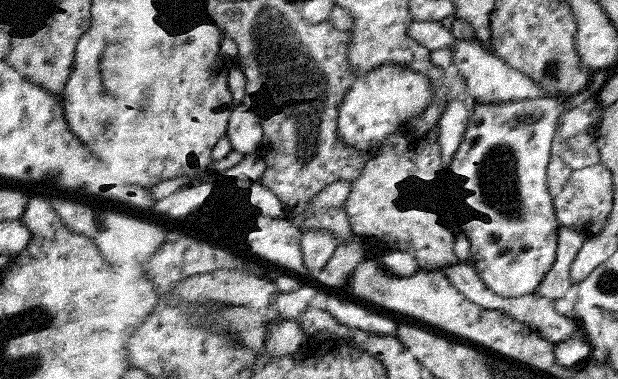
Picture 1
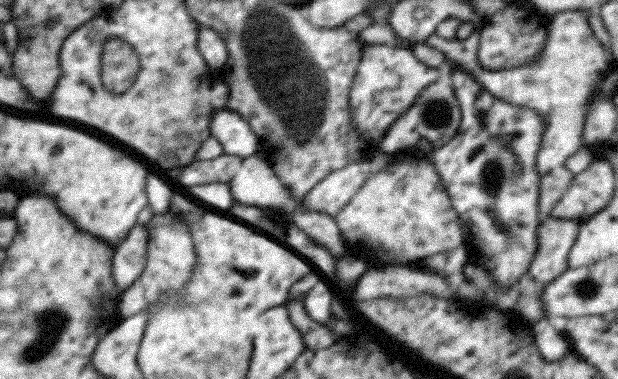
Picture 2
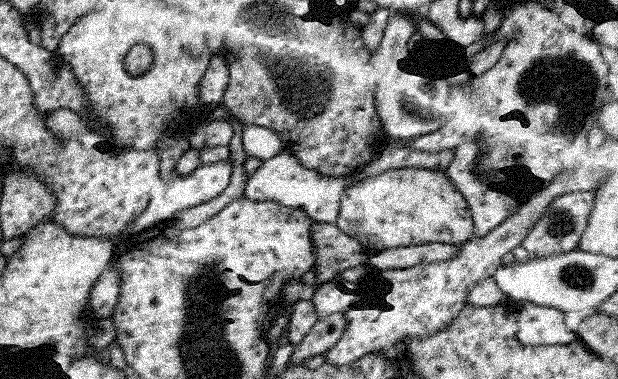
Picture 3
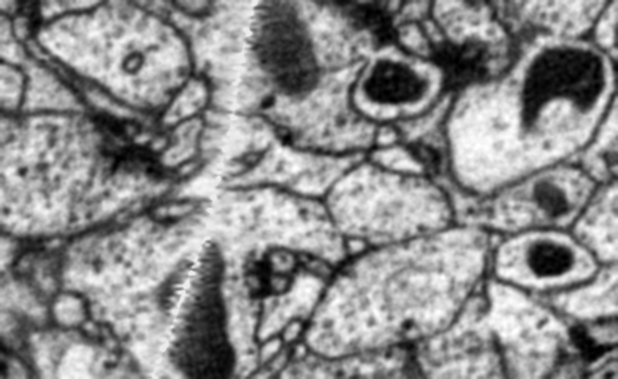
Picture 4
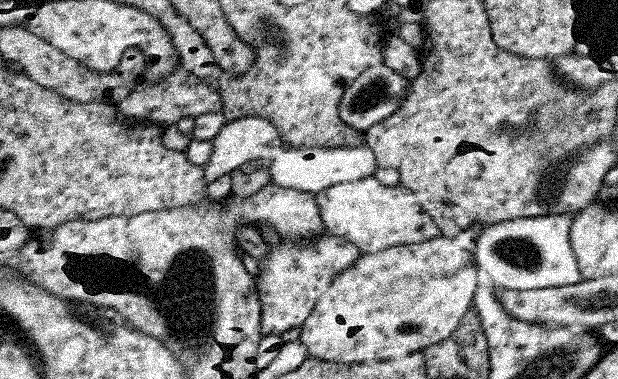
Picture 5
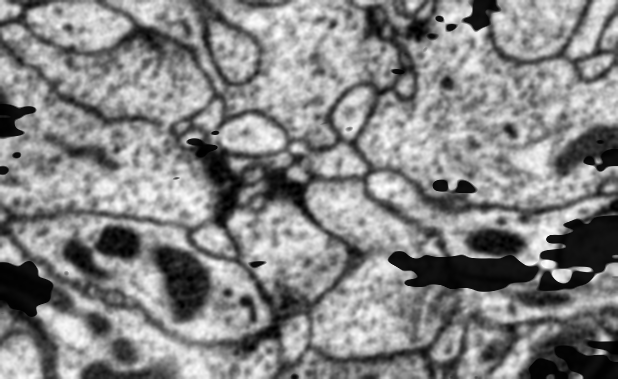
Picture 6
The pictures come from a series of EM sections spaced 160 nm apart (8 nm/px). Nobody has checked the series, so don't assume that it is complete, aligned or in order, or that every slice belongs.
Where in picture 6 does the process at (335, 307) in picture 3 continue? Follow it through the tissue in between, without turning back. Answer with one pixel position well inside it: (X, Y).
(296, 261)

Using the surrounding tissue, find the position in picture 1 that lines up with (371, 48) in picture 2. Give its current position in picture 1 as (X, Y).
(372, 43)

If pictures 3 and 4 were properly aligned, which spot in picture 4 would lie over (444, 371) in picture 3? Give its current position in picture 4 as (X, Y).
(438, 362)

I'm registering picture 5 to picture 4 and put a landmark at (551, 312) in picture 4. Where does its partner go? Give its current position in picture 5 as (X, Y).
(550, 319)

